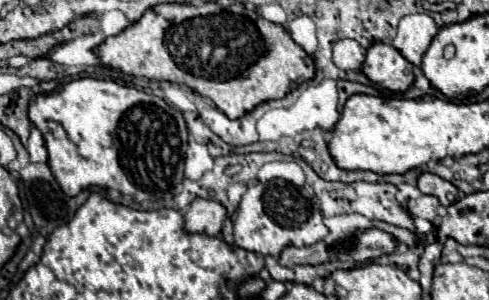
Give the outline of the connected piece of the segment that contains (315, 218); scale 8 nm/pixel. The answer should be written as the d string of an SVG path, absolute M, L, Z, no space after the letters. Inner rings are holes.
M274 180L268 184L252 184L248 186L242 202L238 206L238 218L234 220L234 246L258 252L280 256L280 252L294 244L294 246L308 246L328 236L328 228L322 222L320 206L308 186L296 188L290 182Z

